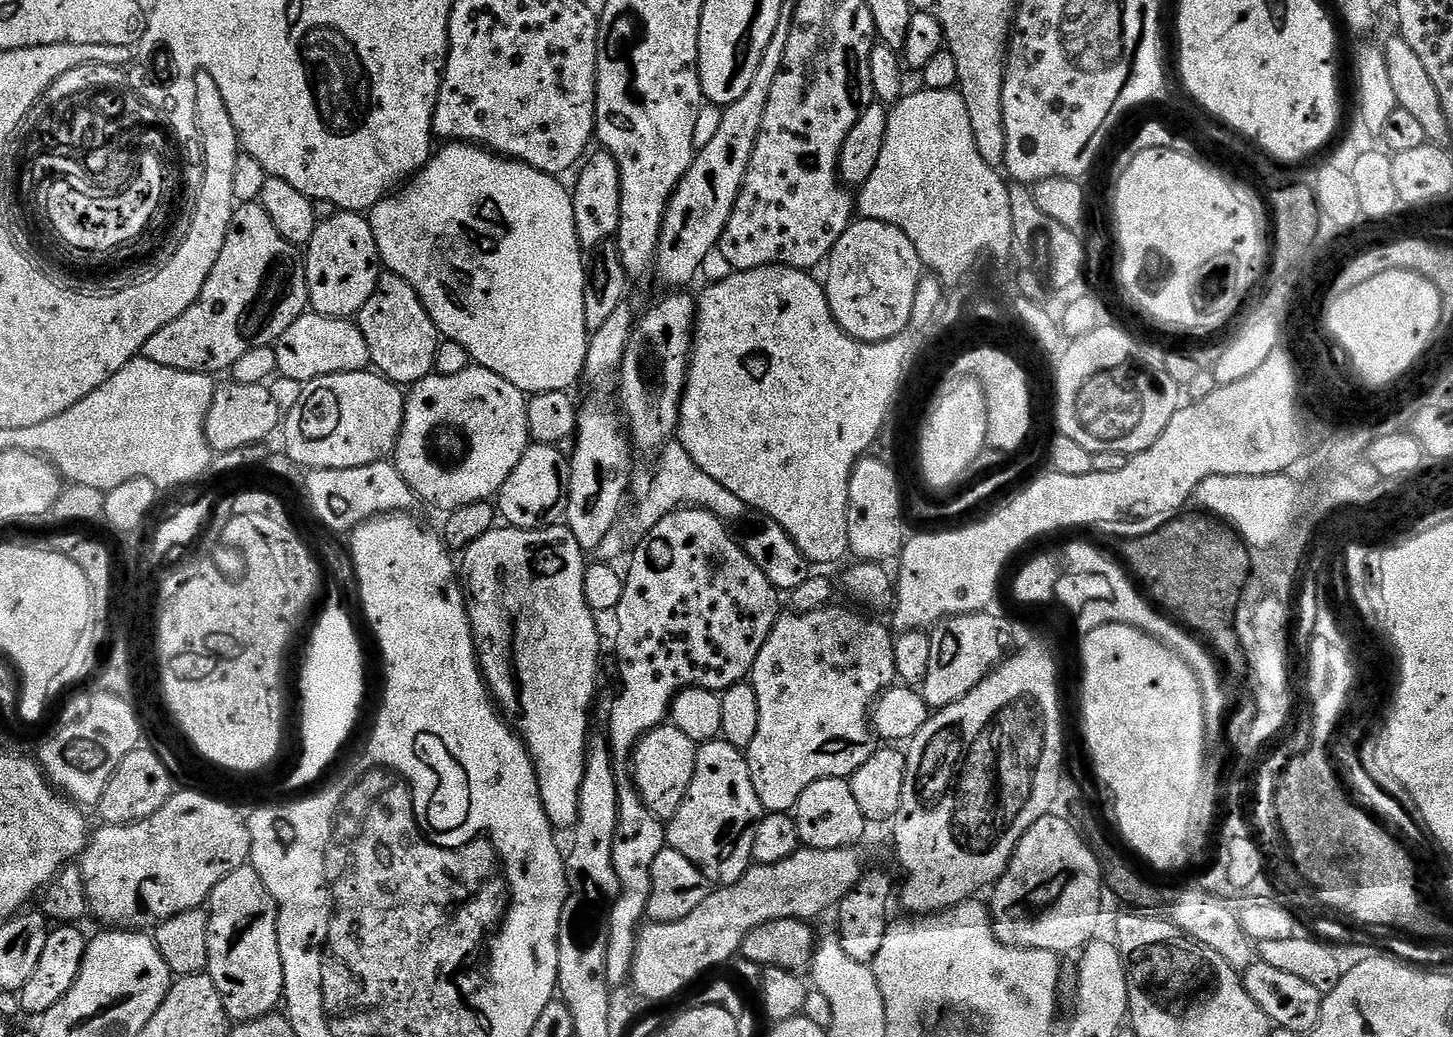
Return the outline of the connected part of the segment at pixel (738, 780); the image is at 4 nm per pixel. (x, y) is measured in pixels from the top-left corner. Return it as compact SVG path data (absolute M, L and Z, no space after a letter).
M717 738L699 745L694 778L682 806L666 824L666 840L671 847L695 861L709 877L732 884L753 867L754 834L766 809L754 790L747 755L729 740Z

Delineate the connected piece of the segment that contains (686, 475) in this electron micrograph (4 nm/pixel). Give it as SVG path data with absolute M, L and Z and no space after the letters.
M679 439L669 440L663 448L659 449L656 458L656 473L653 474L652 481L649 482L648 489L644 492L644 497L636 504L636 528L640 534L648 533L666 513L675 512L681 506L707 508L709 512L713 512L725 522L745 519L744 500L727 489L722 482L704 472L698 462L681 446Z

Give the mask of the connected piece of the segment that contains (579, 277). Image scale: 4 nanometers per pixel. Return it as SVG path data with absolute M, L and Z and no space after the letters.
M448 142L445 145L445 148L441 152L439 149L403 187L387 196L381 196L367 213L370 226L374 230L374 238L378 242L381 265L387 271L406 278L414 286L441 337L466 346L469 357L479 367L494 370L494 374L506 378L506 382L518 386L518 390L525 394L563 392L571 389L571 384L583 377L590 339L584 313L584 288L588 284L586 252L580 246L574 222L571 191L567 187L564 189L553 173L540 172L521 160L497 154L483 146L472 142Z

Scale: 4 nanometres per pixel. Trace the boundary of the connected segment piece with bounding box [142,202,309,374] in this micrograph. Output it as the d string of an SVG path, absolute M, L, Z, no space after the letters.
M258 202L240 204L236 209L234 218L230 222L230 230L226 234L226 246L222 246L222 254L218 254L218 262L214 262L214 270L210 270L210 278L206 278L206 286L202 286L202 294L190 306L190 310L183 312L174 322L162 326L162 330L158 330L158 334L154 334L145 342L142 349L142 356L143 359L153 360L162 366L181 368L183 372L217 374L216 372L222 371L223 368L224 371L231 369L232 364L238 362L238 358L242 358L242 354L246 354L248 348L253 346L275 345L280 335L283 334L298 317L305 315L308 307L308 269L301 249L297 247L297 245L291 244L286 238L282 238L282 234L278 234L278 226L274 226L274 222L270 222L270 214L266 214L266 210L261 204Z

